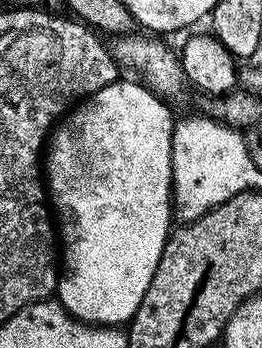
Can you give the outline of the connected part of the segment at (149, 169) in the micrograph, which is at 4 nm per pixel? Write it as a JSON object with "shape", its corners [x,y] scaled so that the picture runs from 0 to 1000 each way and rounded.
{"shape":[[[443,233],[401,244],[370,270],[344,276],[240,333],[233,351],[191,379],[187,408],[172,422],[172,537],[187,552],[187,583],[218,632],[218,675],[233,690],[233,787],[218,816],[218,865],[271,908],[305,928],[340,928],[366,940],[454,940],[496,931],[523,899],[523,876],[538,876],[538,853],[553,853],[553,830],[569,830],[569,807],[584,807],[584,784],[599,773],[599,750],[615,750],[615,727],[637,701],[637,681],[656,661],[660,638],[660,529],[653,520],[653,379],[660,339],[634,293],[592,264],[573,261],[542,236],[469,239]]]}

